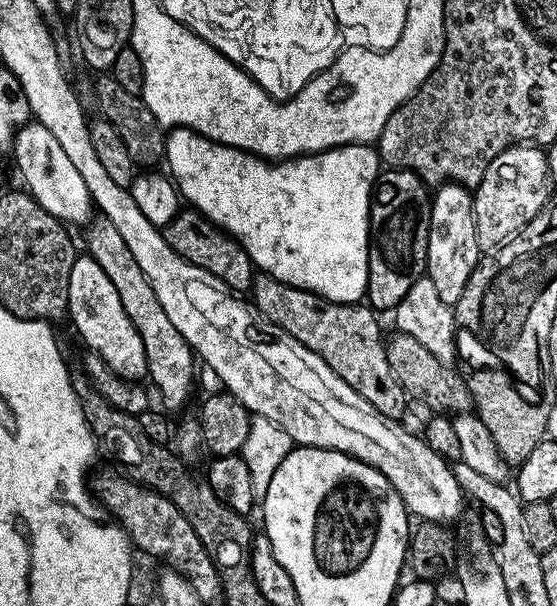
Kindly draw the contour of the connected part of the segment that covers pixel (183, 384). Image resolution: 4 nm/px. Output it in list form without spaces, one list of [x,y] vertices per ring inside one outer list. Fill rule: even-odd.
[[[97,218],[88,225],[87,231],[87,254],[95,258],[95,262],[99,262],[99,267],[103,269],[103,274],[111,278],[119,294],[119,302],[123,302],[123,310],[127,310],[127,318],[131,318],[131,326],[135,326],[135,330],[139,330],[139,338],[143,338],[143,350],[147,350],[147,376],[150,381],[153,379],[152,387],[155,392],[157,387],[157,392],[161,395],[160,407],[166,413],[174,414],[188,402],[193,388],[195,392],[195,353],[183,334],[179,334],[179,330],[171,326],[159,298],[155,298],[155,290],[151,290],[151,282],[147,282],[147,274],[139,270],[139,262],[135,262],[127,242],[123,242],[123,237],[119,235],[119,230],[115,230],[109,220]]]

